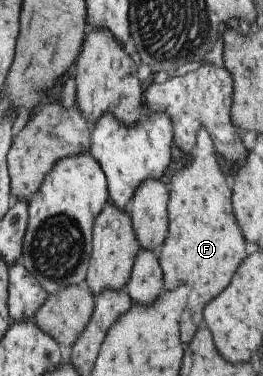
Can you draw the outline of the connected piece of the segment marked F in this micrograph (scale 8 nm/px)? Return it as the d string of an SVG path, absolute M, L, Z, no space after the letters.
M200 127L195 134L194 148L191 150L190 164L176 172L170 178L170 192L168 195L168 234L160 250L160 268L164 276L164 290L174 290L180 284L190 286L190 296L188 296L188 308L180 318L180 342L190 342L194 332L198 330L198 324L202 320L202 306L212 300L224 286L228 286L232 274L236 272L238 264L246 256L246 246L244 238L236 226L236 220L232 216L230 208L230 190L226 186L226 180L222 172L218 170L218 160L214 156L214 148L210 135L204 127Z

